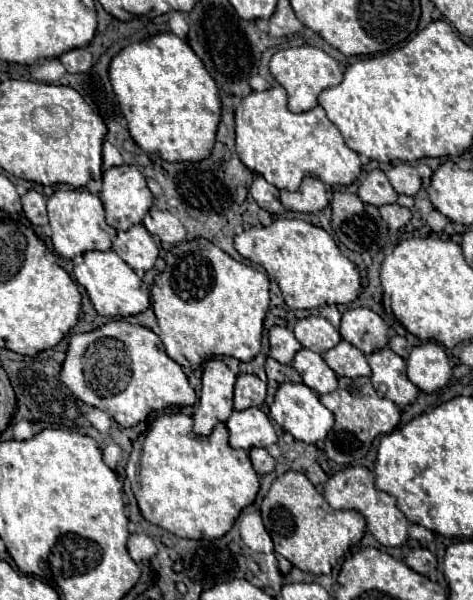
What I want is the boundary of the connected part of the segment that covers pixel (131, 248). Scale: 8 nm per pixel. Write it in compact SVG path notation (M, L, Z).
M133 225L129 231L117 233L113 241L113 251L135 271L149 271L159 255L155 241L143 225Z

